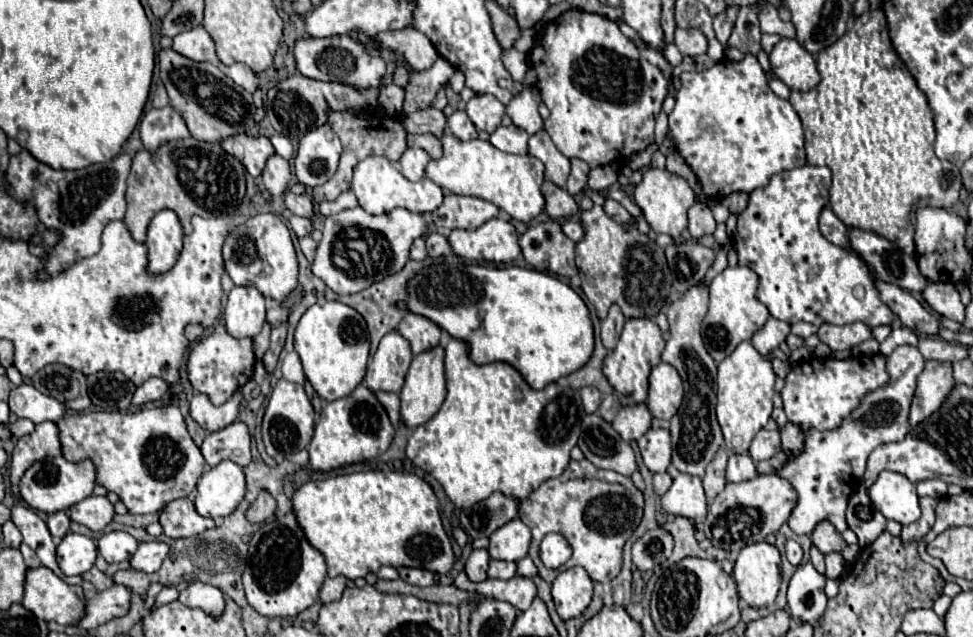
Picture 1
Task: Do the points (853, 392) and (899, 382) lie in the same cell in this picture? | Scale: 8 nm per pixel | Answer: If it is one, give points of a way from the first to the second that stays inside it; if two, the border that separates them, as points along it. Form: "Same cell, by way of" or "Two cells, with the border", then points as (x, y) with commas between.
Two cells, with the border (838, 429), (844, 422), (844, 419), (847, 419), (852, 414), (852, 411), (855, 411), (871, 392), (888, 383), (889, 375), (886, 371), (887, 355)

